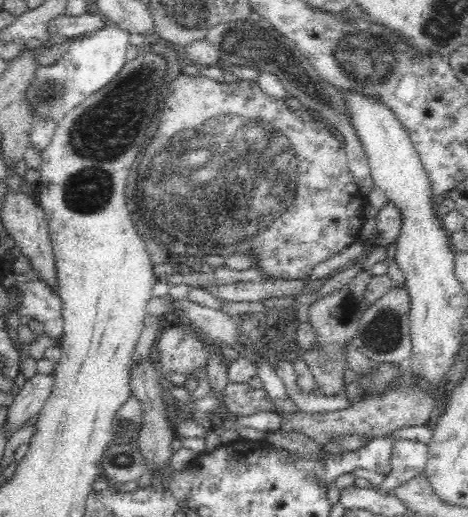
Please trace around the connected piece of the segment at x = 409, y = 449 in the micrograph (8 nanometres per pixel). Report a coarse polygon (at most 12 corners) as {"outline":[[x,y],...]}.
{"outline":[[396,439],[391,470],[378,478],[390,493],[422,474],[428,444]]}

